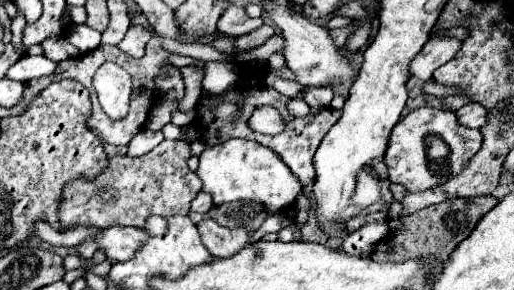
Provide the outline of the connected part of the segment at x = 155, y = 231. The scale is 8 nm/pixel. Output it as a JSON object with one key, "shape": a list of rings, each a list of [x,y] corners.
{"shape":[[[161,216],[149,217],[145,226],[145,230],[150,236],[163,235],[166,233],[167,229],[167,218]]]}

